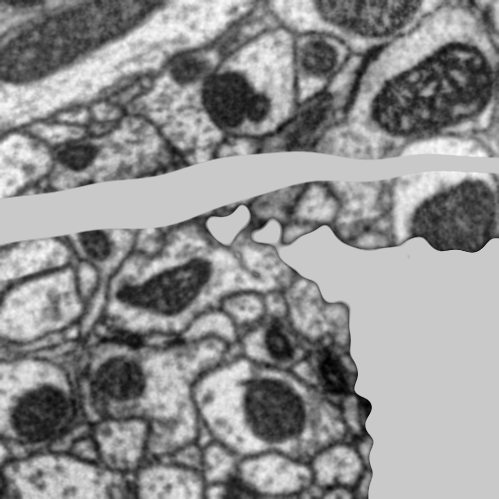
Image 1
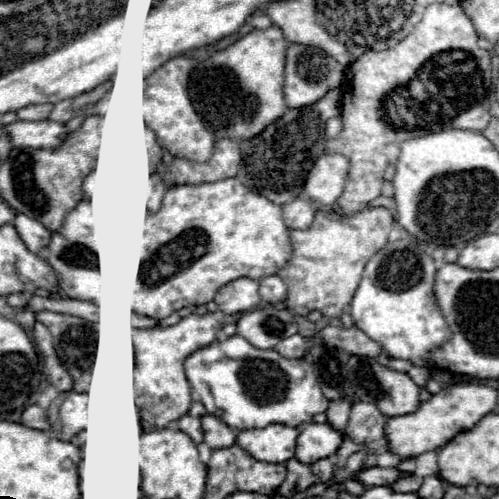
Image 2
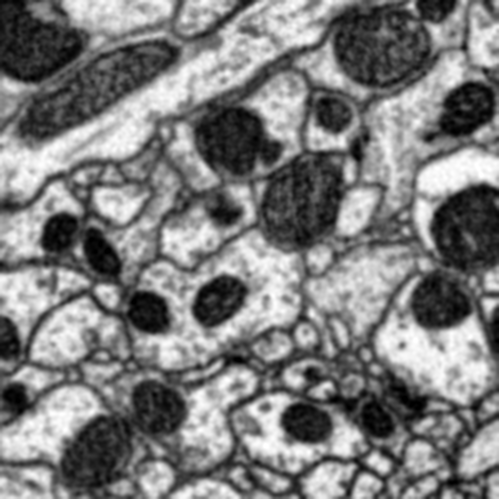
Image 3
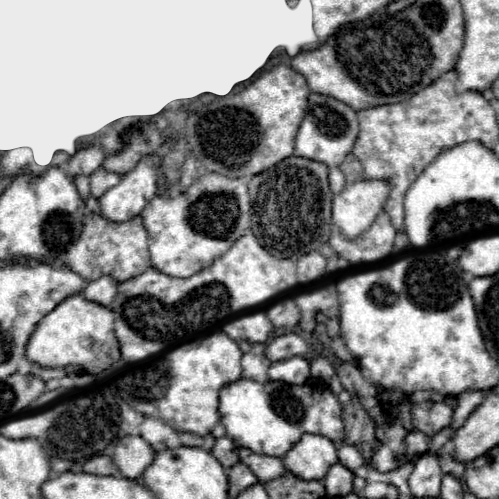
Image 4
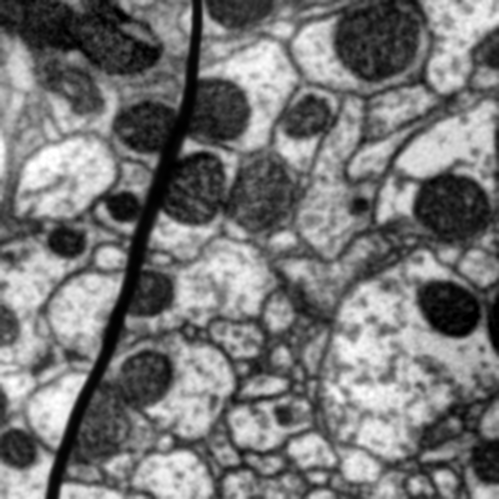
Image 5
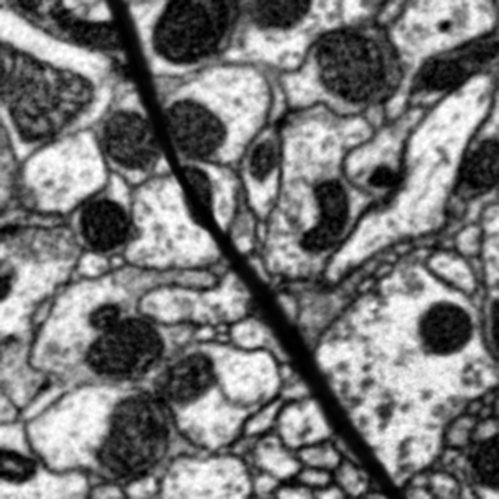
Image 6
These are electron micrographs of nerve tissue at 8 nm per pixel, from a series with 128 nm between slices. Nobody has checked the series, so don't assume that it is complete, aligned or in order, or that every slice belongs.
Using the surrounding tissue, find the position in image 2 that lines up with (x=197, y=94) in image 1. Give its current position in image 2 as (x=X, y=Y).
(x=189, y=96)

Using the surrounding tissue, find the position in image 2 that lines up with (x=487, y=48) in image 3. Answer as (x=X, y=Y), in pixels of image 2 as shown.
(x=474, y=21)

